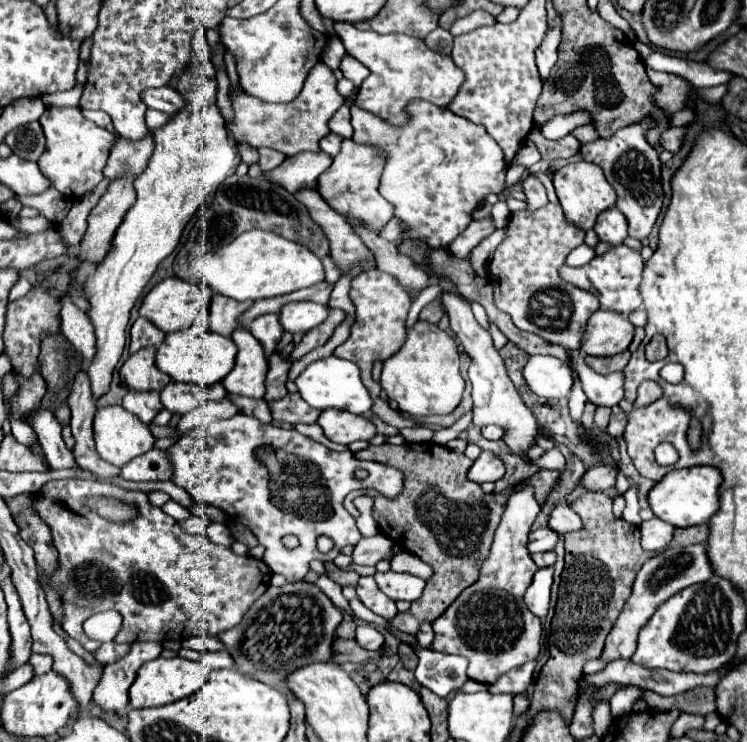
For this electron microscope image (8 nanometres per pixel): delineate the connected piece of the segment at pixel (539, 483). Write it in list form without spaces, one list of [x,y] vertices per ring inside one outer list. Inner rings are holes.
[[[542,470],[542,472],[536,472],[534,476],[528,478],[528,482],[534,486],[536,490],[536,500],[540,506],[544,506],[546,498],[550,496],[550,492],[560,484],[560,472],[558,470]]]

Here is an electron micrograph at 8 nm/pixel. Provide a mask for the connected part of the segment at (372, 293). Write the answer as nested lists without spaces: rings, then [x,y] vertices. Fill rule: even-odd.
[[[378,269],[364,272],[354,278],[353,281],[359,281],[359,285],[351,285],[350,297],[355,306],[355,320],[352,324],[352,332],[344,344],[336,348],[336,356],[354,362],[360,372],[362,372],[362,382],[368,388],[374,406],[372,412],[378,414],[386,424],[396,426],[396,428],[412,428],[416,422],[410,418],[402,418],[396,410],[392,410],[384,400],[380,400],[380,386],[372,380],[372,364],[374,360],[386,360],[392,354],[398,352],[402,342],[406,340],[406,318],[408,318],[408,308],[412,304],[412,298],[408,296],[406,290],[398,286],[398,282],[389,274],[380,272]],[[377,270],[377,273],[376,273]]]

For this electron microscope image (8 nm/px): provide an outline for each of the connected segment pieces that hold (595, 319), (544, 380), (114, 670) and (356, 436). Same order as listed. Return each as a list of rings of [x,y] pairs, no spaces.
[[[596,310],[582,336],[582,352],[590,356],[614,356],[624,352],[634,338],[634,326],[626,316],[608,310]]]
[[[532,356],[524,366],[524,378],[542,398],[568,398],[572,388],[570,366],[554,356]]]
[[[134,642],[130,646],[130,652],[122,660],[108,664],[104,668],[104,676],[94,690],[92,702],[104,706],[106,712],[118,718],[126,718],[128,688],[132,686],[138,668],[144,662],[158,658],[160,652],[162,652],[160,642]]]
[[[324,410],[318,418],[324,434],[338,444],[350,444],[356,440],[370,440],[376,436],[376,426],[364,416],[356,416],[344,410]]]

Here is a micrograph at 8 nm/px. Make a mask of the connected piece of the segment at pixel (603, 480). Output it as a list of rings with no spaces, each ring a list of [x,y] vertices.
[[[592,466],[580,484],[584,484],[588,490],[592,492],[598,492],[598,490],[608,490],[608,488],[614,488],[616,484],[616,476],[618,476],[618,470],[612,468],[612,466]]]

